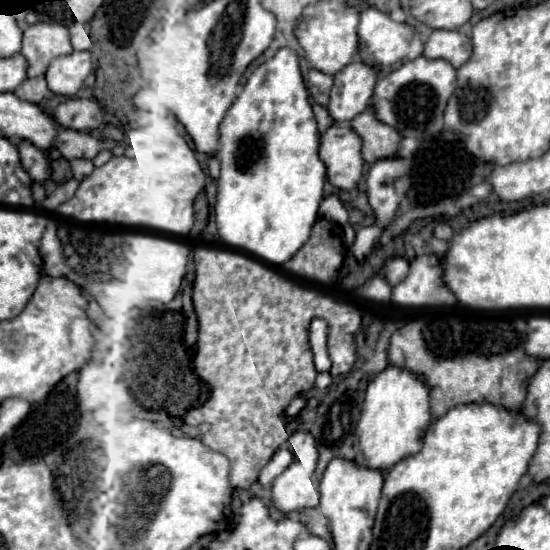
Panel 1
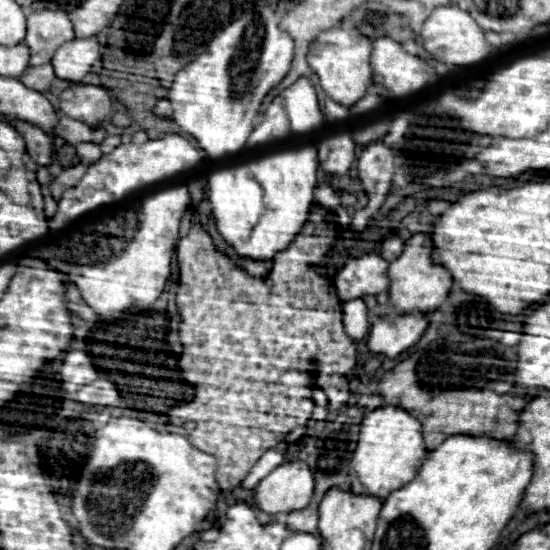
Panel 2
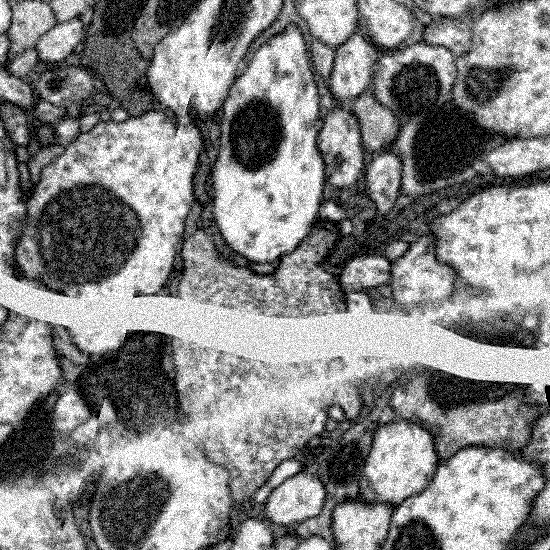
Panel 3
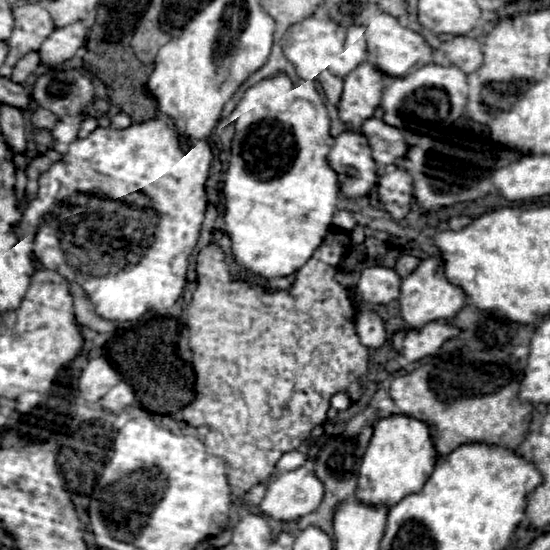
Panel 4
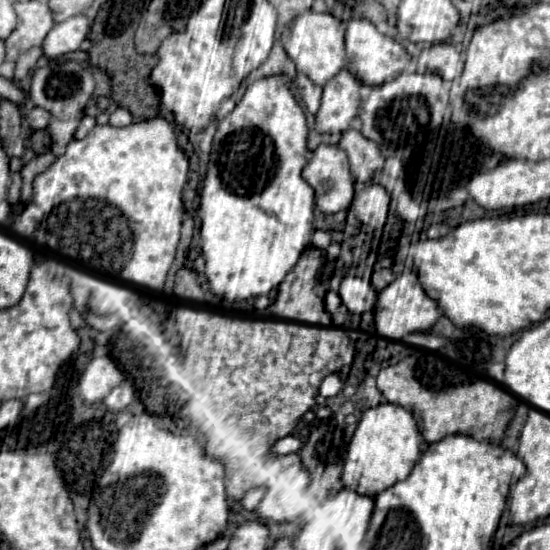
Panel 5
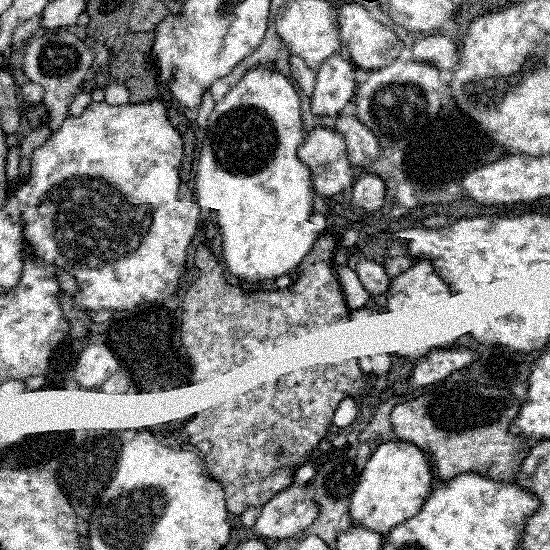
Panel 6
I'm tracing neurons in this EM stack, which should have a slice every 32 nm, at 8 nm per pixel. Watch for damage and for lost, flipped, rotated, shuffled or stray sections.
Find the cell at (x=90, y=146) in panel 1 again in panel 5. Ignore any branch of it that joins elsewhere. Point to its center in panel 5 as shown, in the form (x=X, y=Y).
(x=38, y=119)

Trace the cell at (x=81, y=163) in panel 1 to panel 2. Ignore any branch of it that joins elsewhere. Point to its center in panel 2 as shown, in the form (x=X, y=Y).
(x=89, y=153)

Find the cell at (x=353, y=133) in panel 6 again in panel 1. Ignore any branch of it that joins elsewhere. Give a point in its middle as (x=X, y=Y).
(x=379, y=142)

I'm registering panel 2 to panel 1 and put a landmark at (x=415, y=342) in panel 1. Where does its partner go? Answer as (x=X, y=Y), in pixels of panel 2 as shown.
(x=410, y=378)

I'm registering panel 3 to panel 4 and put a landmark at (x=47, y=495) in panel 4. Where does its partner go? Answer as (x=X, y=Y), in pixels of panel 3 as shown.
(x=39, y=521)

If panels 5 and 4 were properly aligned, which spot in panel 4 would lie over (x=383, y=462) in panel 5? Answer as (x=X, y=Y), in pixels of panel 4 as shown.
(x=393, y=478)

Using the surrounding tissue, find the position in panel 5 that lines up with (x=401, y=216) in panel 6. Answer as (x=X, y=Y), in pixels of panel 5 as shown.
(x=401, y=228)

